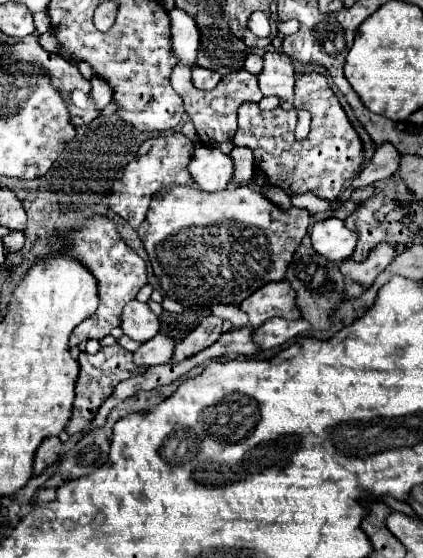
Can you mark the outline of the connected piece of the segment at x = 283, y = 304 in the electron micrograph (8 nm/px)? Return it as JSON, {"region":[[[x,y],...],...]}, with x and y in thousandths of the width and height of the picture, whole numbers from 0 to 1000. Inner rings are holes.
{"region":[[[678,500],[660,507],[631,507],[631,514],[603,522],[603,529],[584,532],[565,550],[589,565],[589,582],[603,590],[645,568],[712,568],[707,554],[697,550],[697,522],[678,507]]]}

